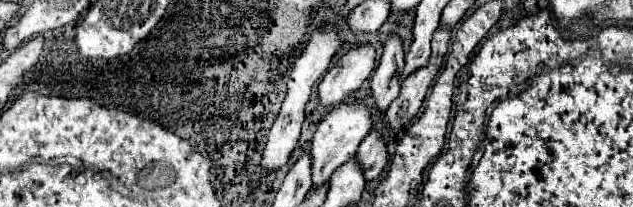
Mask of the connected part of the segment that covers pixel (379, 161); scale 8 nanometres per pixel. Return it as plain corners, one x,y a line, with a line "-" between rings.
373,130
361,140
361,146
355,152
355,158
359,166
363,168
363,174
367,180
375,180
383,166
387,164
387,146
383,142
383,134
379,130

